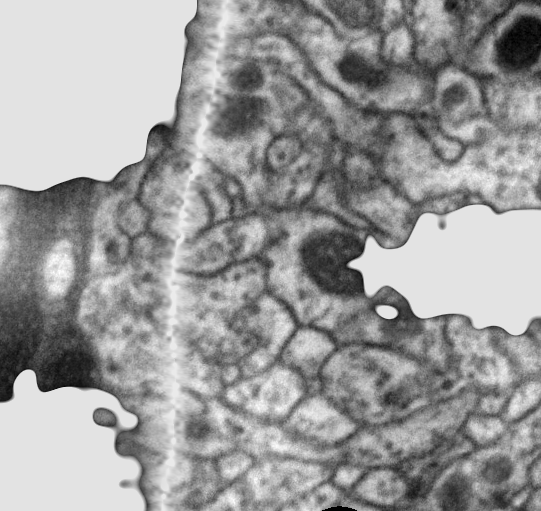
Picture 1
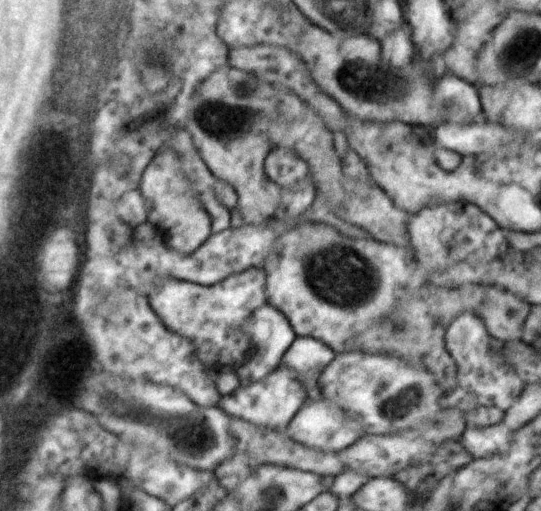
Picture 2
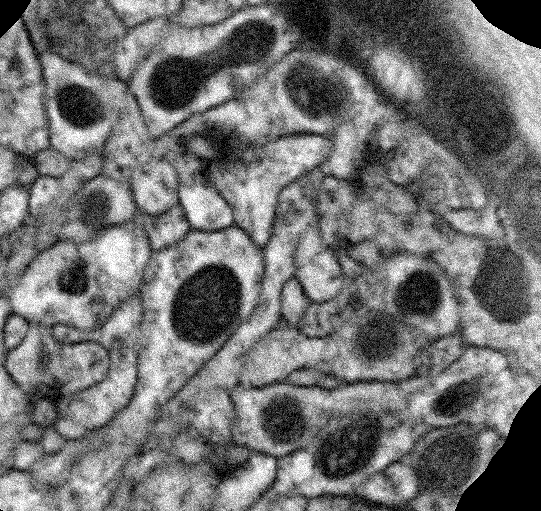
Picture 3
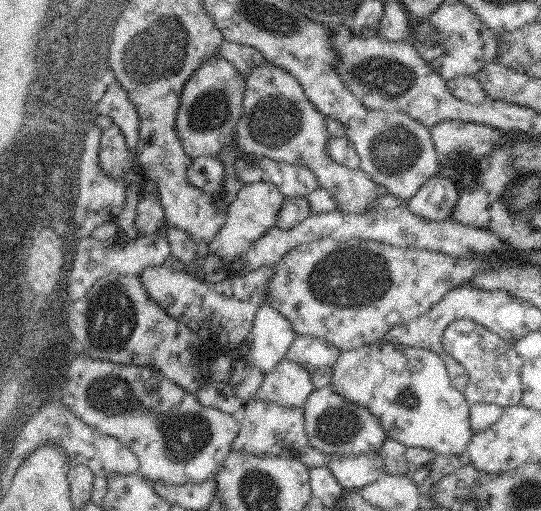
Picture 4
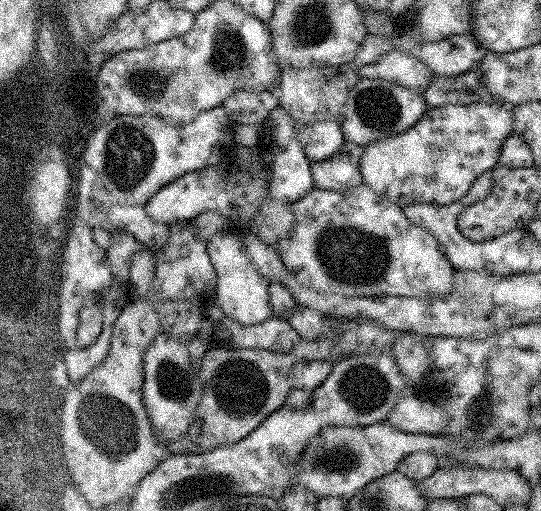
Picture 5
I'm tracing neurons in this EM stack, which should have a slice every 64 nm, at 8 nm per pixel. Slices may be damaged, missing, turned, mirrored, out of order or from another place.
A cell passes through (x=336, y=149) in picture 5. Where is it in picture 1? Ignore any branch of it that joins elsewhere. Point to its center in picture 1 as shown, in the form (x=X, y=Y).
(x=270, y=397)

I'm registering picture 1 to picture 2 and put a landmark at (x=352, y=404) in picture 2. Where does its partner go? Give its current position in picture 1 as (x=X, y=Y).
(x=354, y=394)

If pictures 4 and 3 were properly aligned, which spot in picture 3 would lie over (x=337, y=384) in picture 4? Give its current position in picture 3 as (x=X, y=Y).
(x=128, y=233)

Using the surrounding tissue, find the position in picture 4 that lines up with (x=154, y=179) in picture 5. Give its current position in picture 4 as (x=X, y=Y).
(x=140, y=301)

